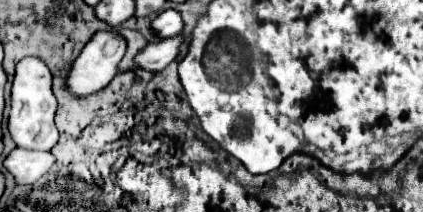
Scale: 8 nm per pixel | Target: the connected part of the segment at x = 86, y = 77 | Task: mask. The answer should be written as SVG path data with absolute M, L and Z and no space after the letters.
M98 31L74 59L66 75L66 89L74 97L88 97L104 89L118 73L126 41L110 31Z

